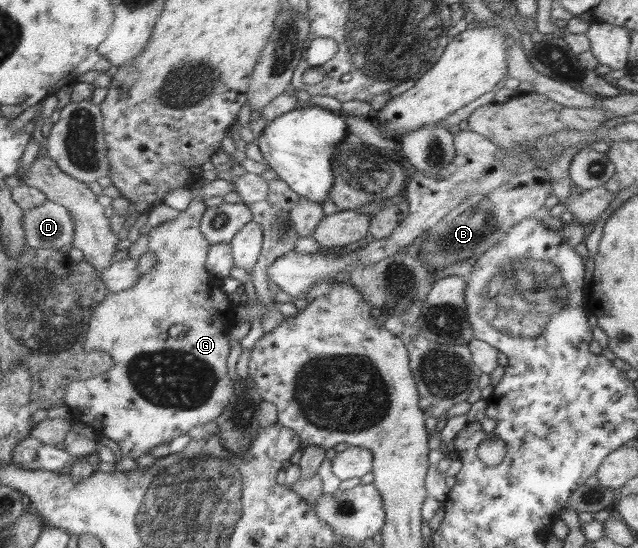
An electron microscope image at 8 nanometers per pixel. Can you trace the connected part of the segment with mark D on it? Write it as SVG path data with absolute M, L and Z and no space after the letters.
M50 200L24 211L22 227L26 246L32 249L59 250L74 239L74 222L69 211Z

